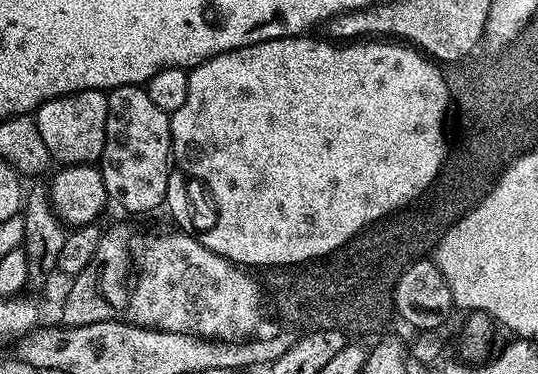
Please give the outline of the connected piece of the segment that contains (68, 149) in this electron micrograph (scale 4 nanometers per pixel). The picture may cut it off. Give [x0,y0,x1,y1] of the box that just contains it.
[35,90,108,166]

